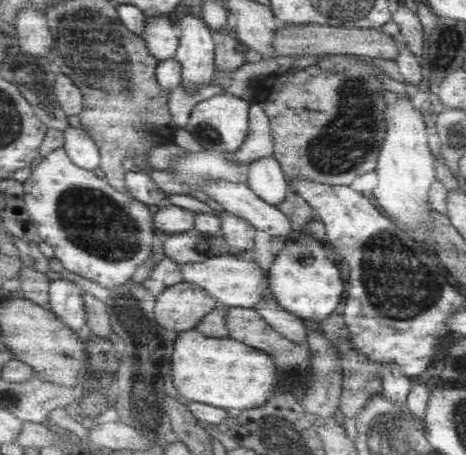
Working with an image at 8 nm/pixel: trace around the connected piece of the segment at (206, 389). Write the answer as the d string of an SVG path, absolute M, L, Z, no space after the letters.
M197 331L179 333L171 353L171 383L179 397L187 399L187 409L197 421L205 421L223 429L229 415L263 407L269 393L275 393L277 371L271 355L261 353L241 341L213 339Z

